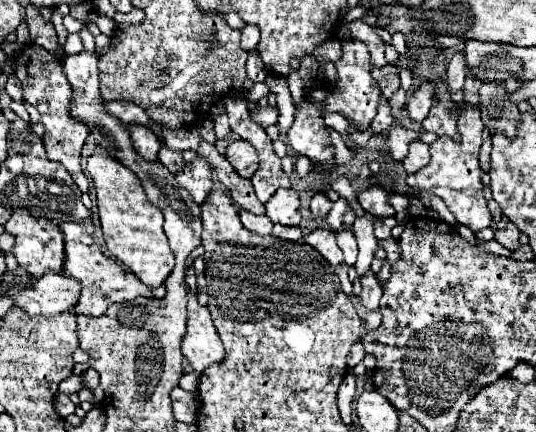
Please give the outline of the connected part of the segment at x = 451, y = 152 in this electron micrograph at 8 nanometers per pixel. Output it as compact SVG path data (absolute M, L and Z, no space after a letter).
M466 103L466 107L458 115L460 139L454 141L448 135L438 137L430 145L430 155L432 155L430 163L426 167L422 167L418 173L408 175L408 179L406 179L408 187L412 187L412 189L416 187L420 191L428 191L428 193L442 197L446 207L450 209L450 213L456 217L456 221L460 225L470 227L474 233L492 225L490 211L488 211L486 199L482 195L482 169L478 163L480 145L482 145L482 131L484 131L484 125L480 119L480 107Z

